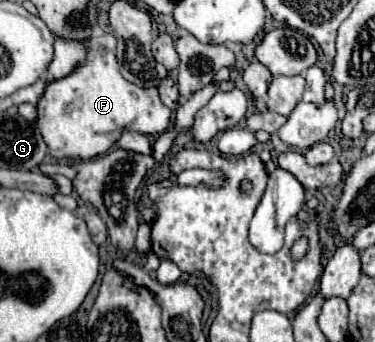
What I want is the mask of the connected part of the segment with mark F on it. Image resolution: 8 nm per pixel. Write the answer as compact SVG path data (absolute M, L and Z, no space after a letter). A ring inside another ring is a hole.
M111 33L91 37L85 63L77 71L47 85L37 103L37 127L49 147L49 155L61 159L91 159L105 155L125 129L159 135L169 127L171 111L161 103L155 87L137 87L119 73L115 59L117 39Z

